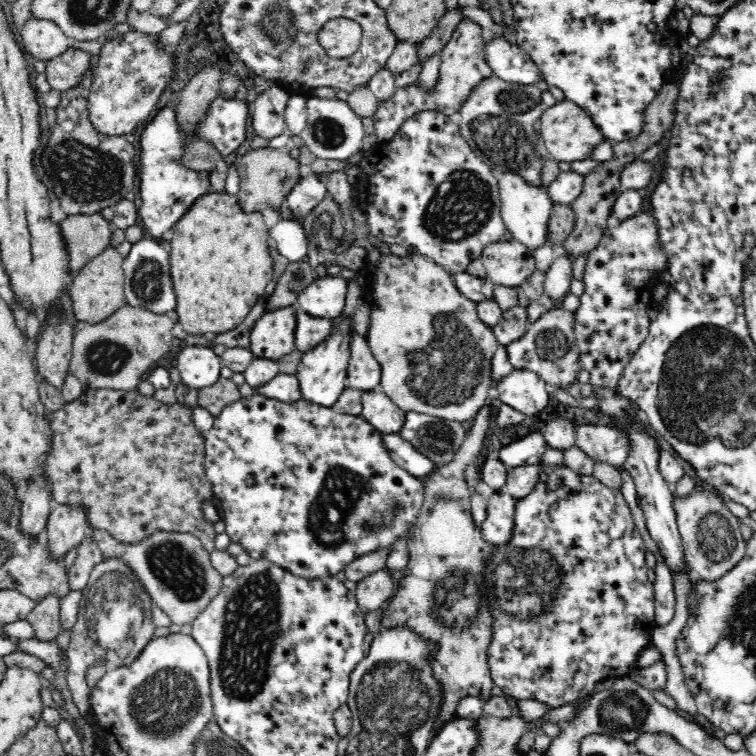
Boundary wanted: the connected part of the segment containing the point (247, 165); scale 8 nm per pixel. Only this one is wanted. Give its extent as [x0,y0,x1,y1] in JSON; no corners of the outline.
[236,147,300,212]

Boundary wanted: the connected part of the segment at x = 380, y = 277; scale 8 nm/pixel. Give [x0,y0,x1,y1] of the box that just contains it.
[366,254,499,422]

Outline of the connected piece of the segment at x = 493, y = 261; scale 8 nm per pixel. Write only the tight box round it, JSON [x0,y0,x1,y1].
[480,239,538,287]

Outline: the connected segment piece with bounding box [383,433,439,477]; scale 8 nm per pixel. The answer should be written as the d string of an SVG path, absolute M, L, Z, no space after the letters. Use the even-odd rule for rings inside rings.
M398 433L383 434L385 448L390 456L404 470L417 477L428 476L439 464L420 454L416 449L401 438Z

